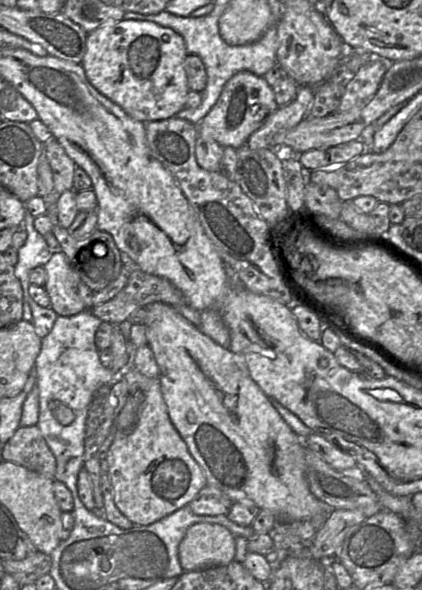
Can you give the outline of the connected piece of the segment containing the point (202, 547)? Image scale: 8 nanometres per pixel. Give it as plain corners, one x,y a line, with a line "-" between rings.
193,524
178,547
185,572
227,565
235,560
235,555
235,536
220,524

